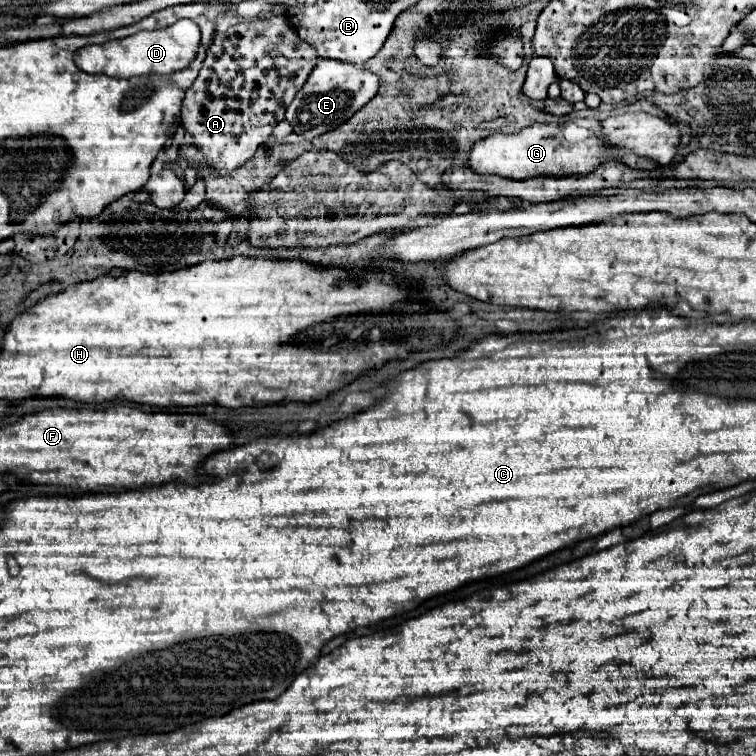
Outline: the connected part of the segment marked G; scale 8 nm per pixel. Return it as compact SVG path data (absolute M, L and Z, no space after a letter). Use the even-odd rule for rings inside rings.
M574 118L560 124L532 124L514 134L492 134L472 144L468 152L468 166L476 174L496 174L504 178L532 178L532 176L568 176L568 174L586 174L592 172L606 160L616 160L626 166L654 170L658 168L656 162L638 160L630 152L610 152L602 144L600 136L600 122L588 118Z

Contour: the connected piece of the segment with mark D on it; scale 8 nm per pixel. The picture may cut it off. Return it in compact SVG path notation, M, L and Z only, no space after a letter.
M182 18L162 30L152 30L152 32L144 30L120 40L108 40L104 44L90 44L90 46L78 48L72 58L74 58L74 64L82 72L106 74L112 78L132 78L132 76L144 76L144 74L172 74L192 64L200 46L200 36L202 36L200 26L190 18Z

